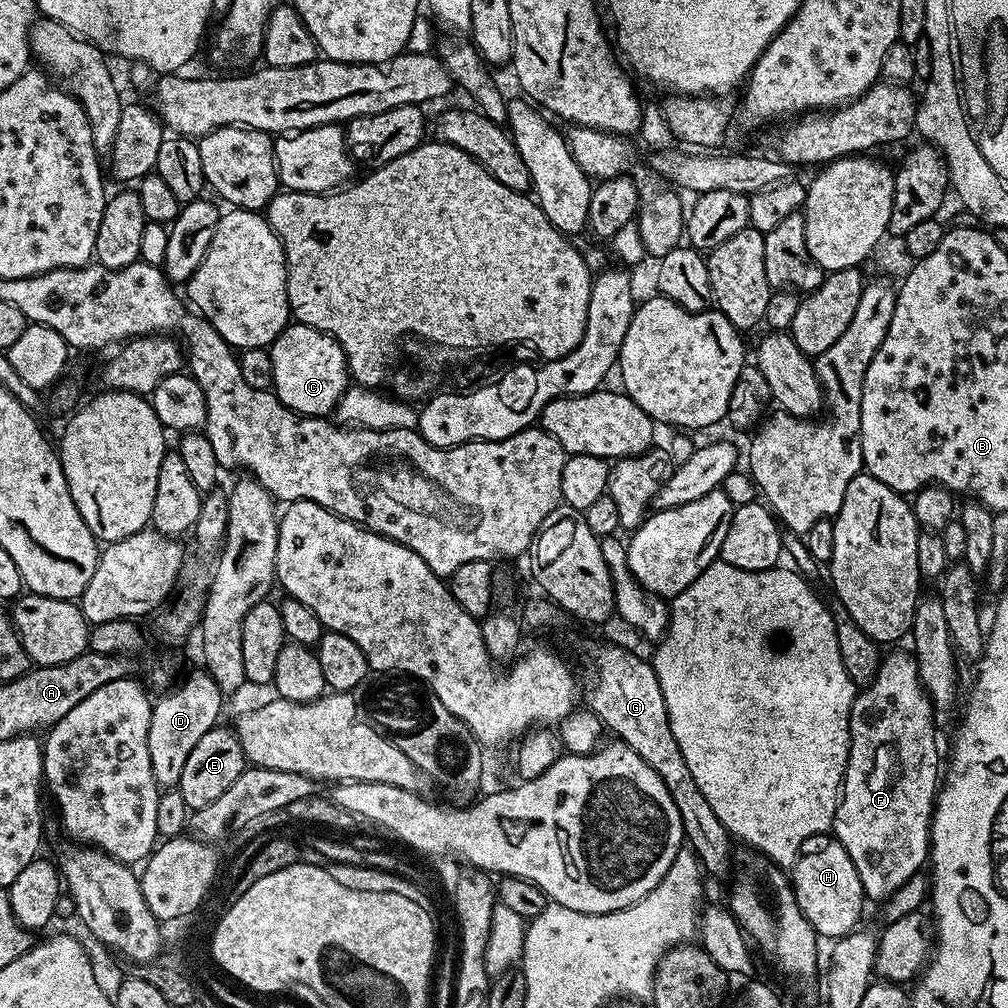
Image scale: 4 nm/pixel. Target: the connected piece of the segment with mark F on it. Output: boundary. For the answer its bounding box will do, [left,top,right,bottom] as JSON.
[832,651,942,902]

